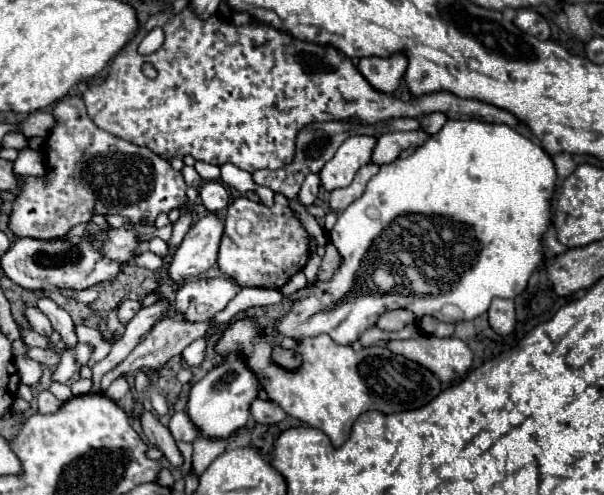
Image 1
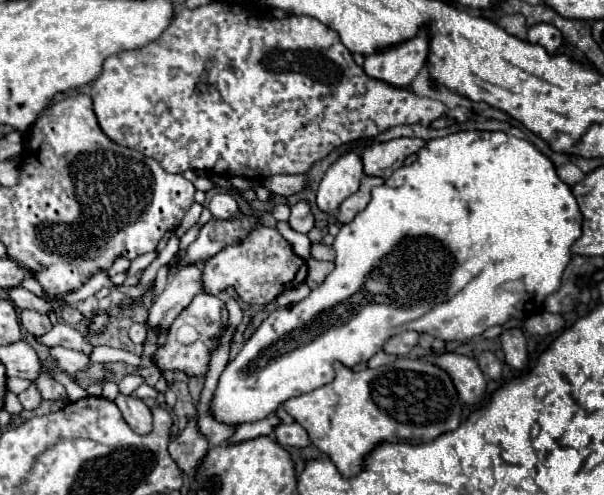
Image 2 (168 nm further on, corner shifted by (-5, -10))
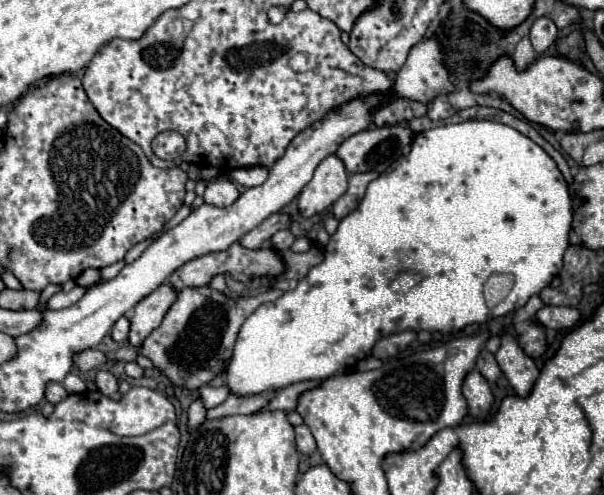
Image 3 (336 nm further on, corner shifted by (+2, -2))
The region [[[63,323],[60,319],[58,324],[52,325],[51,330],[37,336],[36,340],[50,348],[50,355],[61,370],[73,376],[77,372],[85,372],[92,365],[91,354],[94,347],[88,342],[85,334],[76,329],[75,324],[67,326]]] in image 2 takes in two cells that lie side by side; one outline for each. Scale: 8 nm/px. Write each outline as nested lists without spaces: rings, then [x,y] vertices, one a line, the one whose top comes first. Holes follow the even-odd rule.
[[[60,319],[58,324],[52,325],[51,330],[37,336],[37,342],[47,348],[61,346],[91,355],[94,347],[88,342],[85,334],[81,334],[76,329],[75,324],[72,323],[71,326],[67,326],[67,324],[63,323],[64,321]]]
[[[55,346],[49,349],[53,360],[56,360],[61,370],[69,375],[75,375],[77,372],[85,372],[91,366],[91,355],[79,350],[67,349],[61,346]]]

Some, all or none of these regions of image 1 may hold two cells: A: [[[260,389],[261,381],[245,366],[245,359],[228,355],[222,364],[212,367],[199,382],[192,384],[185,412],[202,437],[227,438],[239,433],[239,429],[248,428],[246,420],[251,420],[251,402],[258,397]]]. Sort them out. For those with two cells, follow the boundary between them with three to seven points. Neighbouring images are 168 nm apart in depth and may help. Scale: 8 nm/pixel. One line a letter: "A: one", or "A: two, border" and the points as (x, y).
A: one

